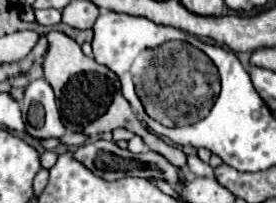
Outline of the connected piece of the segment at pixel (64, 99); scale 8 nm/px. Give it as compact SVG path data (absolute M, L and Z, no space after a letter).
M49 32L47 40L49 40L49 48L43 58L43 72L45 72L45 80L55 90L55 96L59 100L61 120L67 130L95 138L97 134L113 132L115 128L127 128L133 134L141 136L143 142L153 152L163 154L171 164L175 164L179 168L187 168L185 154L179 148L165 144L159 136L155 136L151 130L147 130L137 120L129 102L121 94L121 84L119 84L119 78L115 72L111 72L107 66L97 64L93 58L85 56L81 52L81 46L75 40L71 40L69 36L65 36L63 32Z

